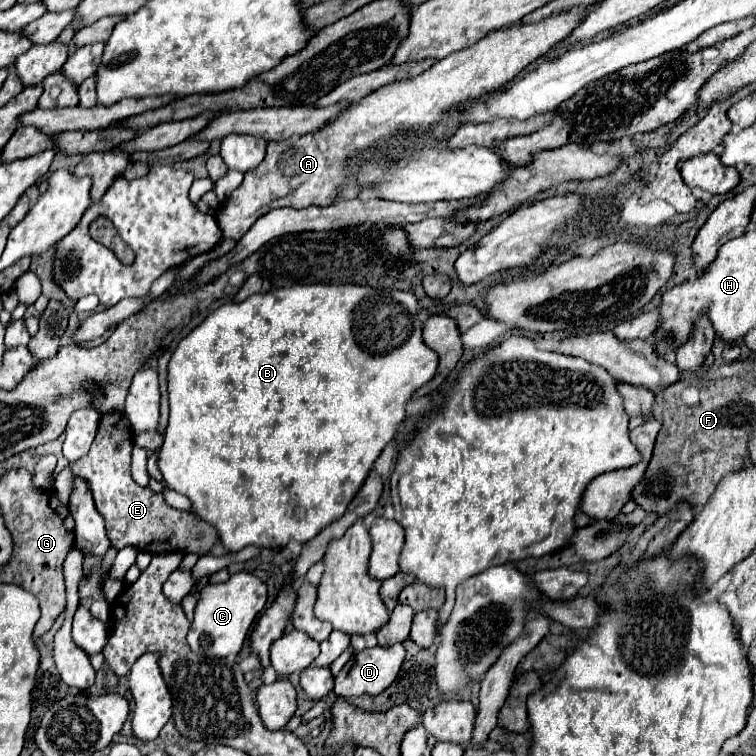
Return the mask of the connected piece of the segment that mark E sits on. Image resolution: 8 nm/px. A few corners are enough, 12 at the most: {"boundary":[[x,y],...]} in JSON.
{"boundary":[[103,414],[75,476],[117,550],[207,554],[217,530],[131,480],[127,416]]}

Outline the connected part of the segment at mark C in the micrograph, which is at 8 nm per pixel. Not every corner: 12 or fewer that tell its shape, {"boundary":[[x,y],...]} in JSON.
{"boundary":[[249,572],[201,588],[193,652],[237,656],[267,604]]}

